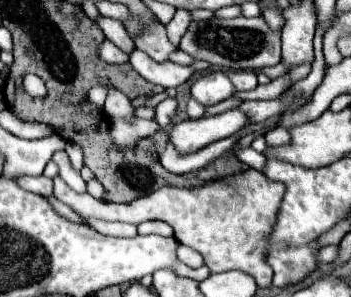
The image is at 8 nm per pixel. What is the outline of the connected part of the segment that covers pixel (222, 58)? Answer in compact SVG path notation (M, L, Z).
M235 17L235 19L209 19L193 21L183 35L179 49L195 59L203 59L215 67L247 71L255 67L271 67L279 63L279 33L271 33L263 17Z

